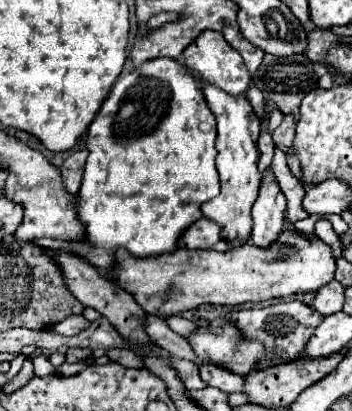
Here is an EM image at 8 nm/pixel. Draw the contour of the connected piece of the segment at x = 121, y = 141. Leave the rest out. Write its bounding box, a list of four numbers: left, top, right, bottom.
[31,57,219,273]

